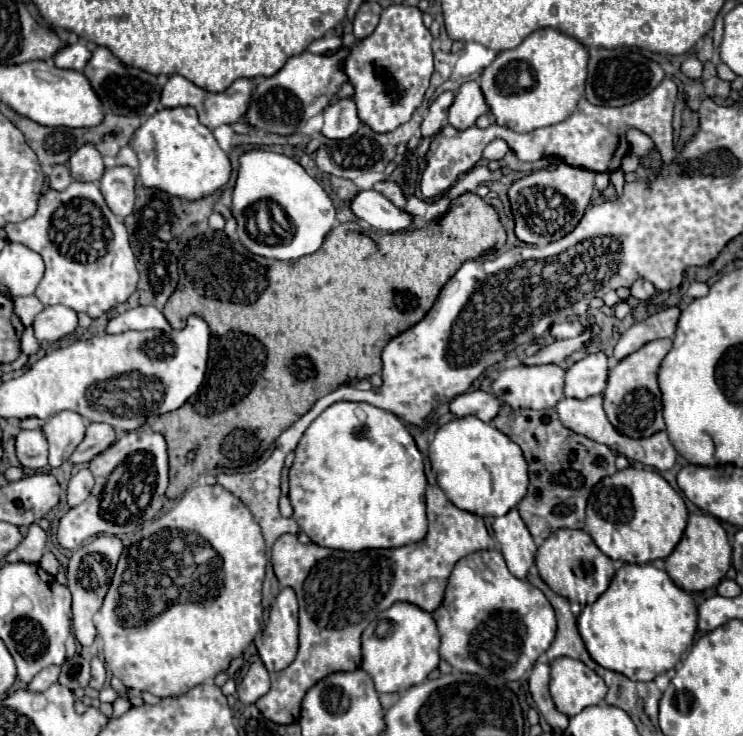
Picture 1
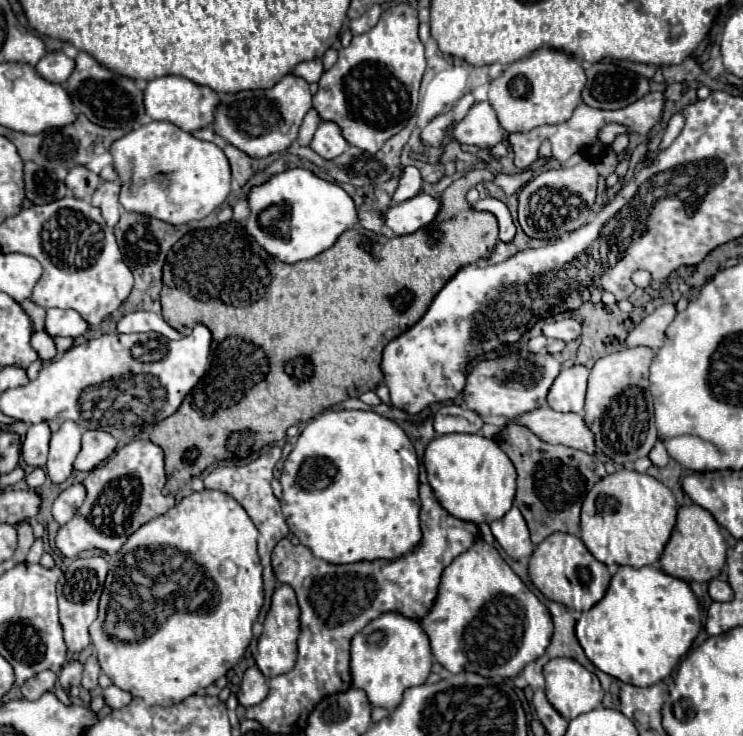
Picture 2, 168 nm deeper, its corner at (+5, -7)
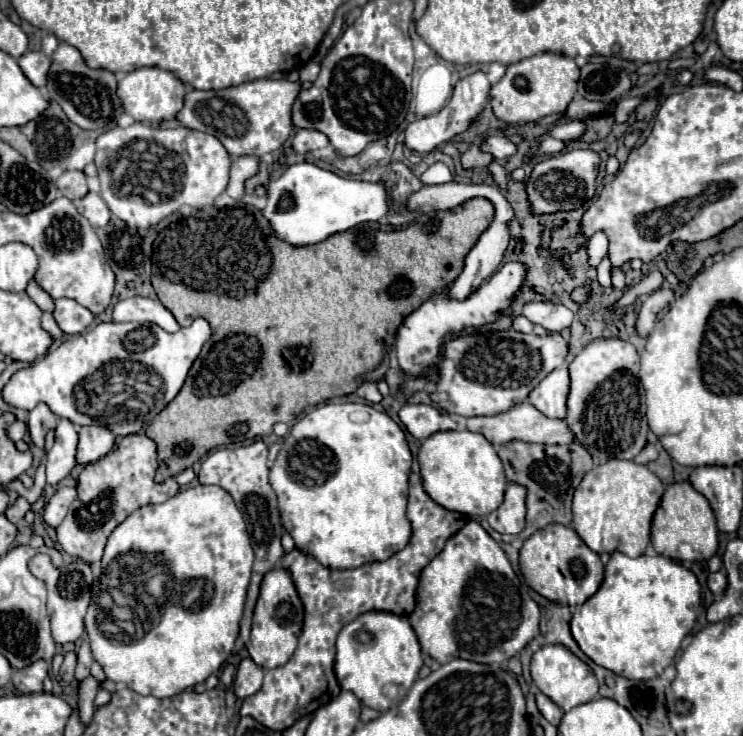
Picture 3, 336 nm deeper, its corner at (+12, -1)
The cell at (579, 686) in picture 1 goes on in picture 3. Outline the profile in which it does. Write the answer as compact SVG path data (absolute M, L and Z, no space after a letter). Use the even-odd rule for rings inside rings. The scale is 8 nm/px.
M560 644L542 646L532 656L530 672L532 672L532 680L538 686L538 690L542 694L546 694L554 704L558 704L566 712L572 710L574 706L586 704L586 702L590 702L590 700L594 700L598 696L598 680L596 680L594 672L590 670L590 666L586 662L582 662L578 656L574 656L568 648L560 646Z

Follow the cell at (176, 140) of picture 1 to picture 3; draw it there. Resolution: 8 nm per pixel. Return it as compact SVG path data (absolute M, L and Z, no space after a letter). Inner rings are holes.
M134 122L128 128L106 130L96 140L96 168L100 178L100 194L110 206L110 210L134 228L152 228L160 220L178 212L182 206L202 208L212 204L228 184L230 174L230 154L212 134L196 132L190 128L154 128L148 124Z

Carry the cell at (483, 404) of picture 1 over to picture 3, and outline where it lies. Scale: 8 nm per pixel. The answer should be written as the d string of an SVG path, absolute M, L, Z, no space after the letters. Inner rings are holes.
M406 404L398 416L408 432L418 440L424 440L440 430L456 430L458 426L448 412L426 404Z

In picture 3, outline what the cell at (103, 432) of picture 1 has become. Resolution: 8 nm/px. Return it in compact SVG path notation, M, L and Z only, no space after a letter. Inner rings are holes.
M82 426L80 428L80 442L76 452L76 462L86 466L102 456L106 456L114 446L114 434L108 432L104 426Z

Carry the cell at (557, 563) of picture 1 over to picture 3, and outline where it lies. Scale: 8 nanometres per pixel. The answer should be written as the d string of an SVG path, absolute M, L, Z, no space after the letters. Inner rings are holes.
M550 524L534 532L524 542L520 550L520 572L524 574L526 584L540 596L568 606L584 604L592 594L596 594L604 578L604 566L598 554L592 552L570 526L560 526L560 524Z

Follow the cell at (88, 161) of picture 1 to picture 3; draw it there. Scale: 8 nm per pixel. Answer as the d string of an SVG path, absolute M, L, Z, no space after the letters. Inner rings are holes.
M68 170L64 172L58 180L56 180L56 186L60 188L60 192L70 198L70 200L78 200L82 198L86 192L88 192L88 186L86 186L86 174L82 170Z

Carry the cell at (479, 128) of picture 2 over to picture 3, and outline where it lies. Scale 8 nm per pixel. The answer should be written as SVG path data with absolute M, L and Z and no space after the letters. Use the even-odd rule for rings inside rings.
M486 136L480 144L480 150L492 154L496 160L504 160L514 154L516 146L506 136Z

